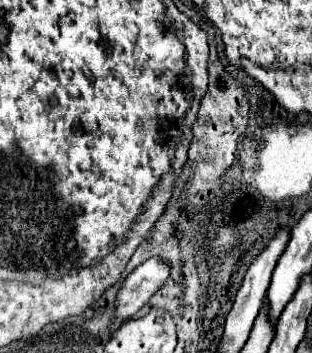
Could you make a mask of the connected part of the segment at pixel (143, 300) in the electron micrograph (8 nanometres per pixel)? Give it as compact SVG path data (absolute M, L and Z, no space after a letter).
M150 257L140 267L136 267L126 277L118 293L116 319L114 319L114 325L110 327L110 333L114 333L122 321L138 313L148 303L148 299L164 285L168 277L170 277L170 265L160 257Z

